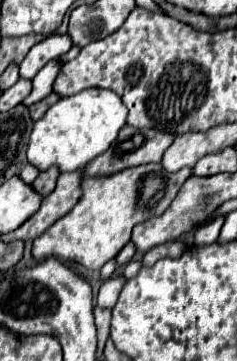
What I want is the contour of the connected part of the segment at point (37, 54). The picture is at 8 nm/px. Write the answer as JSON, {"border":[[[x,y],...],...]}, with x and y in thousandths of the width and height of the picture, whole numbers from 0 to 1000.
{"border":[[[228,94],[135,127],[135,139],[110,150],[110,161],[84,177],[84,211],[93,216],[143,216],[152,199],[219,161],[253,161],[304,133],[304,105],[287,94]]]}

